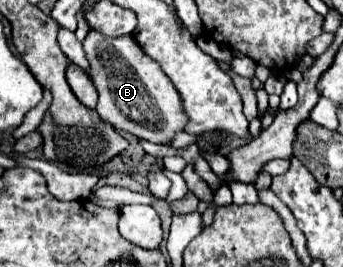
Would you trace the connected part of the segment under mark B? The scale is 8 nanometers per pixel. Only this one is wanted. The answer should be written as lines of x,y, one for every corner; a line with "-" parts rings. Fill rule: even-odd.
90,31
84,41
84,51
90,61
90,79
100,95
96,111
102,121
158,145
170,141
176,131
184,129
188,119
178,91
164,71
134,43
132,35
110,39

